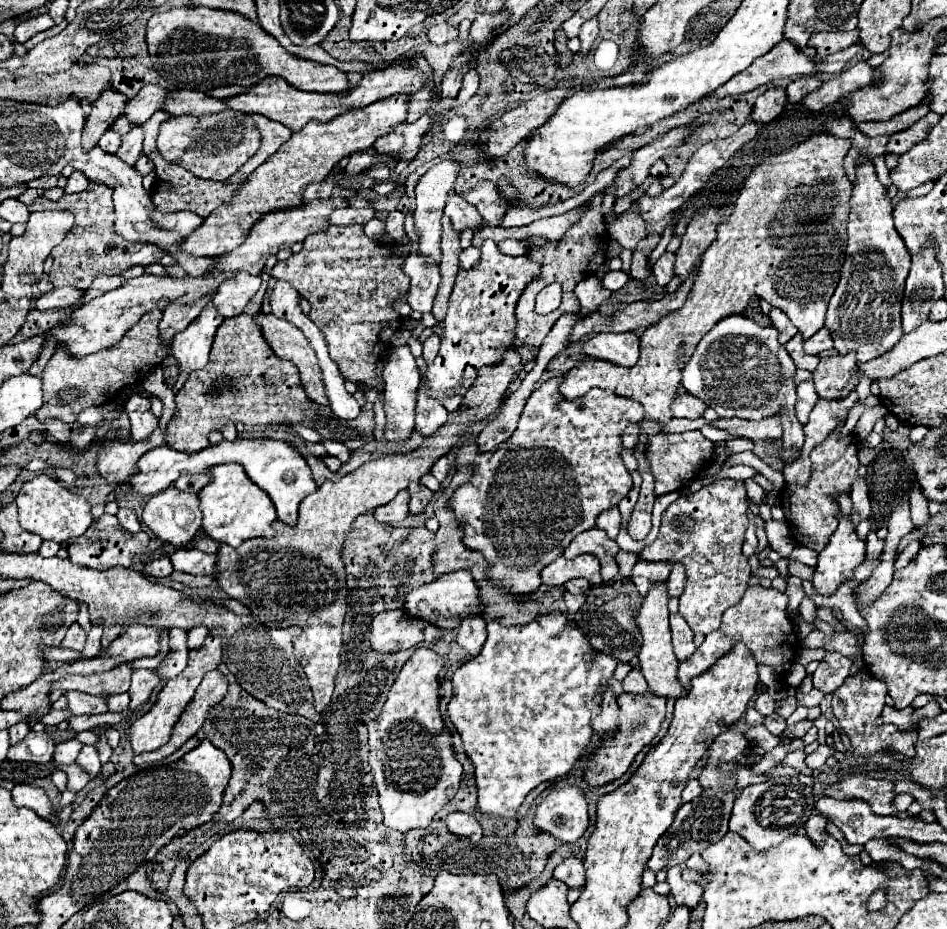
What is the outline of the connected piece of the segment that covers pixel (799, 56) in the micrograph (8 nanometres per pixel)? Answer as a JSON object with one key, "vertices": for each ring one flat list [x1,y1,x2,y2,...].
{"vertices":[[781,41,765,53,763,57,755,59,739,77,733,77,719,89,719,93,713,93,715,97,725,97,725,95,741,95,747,91,753,91,761,85,769,85,777,79,793,77,793,75,817,75,819,65,813,61,813,57,801,53,791,41]]}

